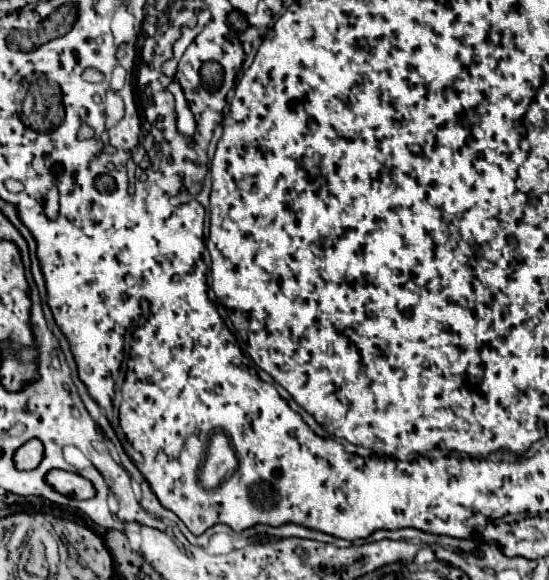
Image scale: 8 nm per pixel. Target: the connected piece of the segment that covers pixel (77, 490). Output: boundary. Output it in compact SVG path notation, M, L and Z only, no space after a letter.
M54 470L54 472L50 472L46 476L46 480L58 492L62 492L66 496L76 496L78 500L88 500L88 498L94 498L96 496L96 490L94 490L92 482L86 480L84 476L76 474L76 472Z

